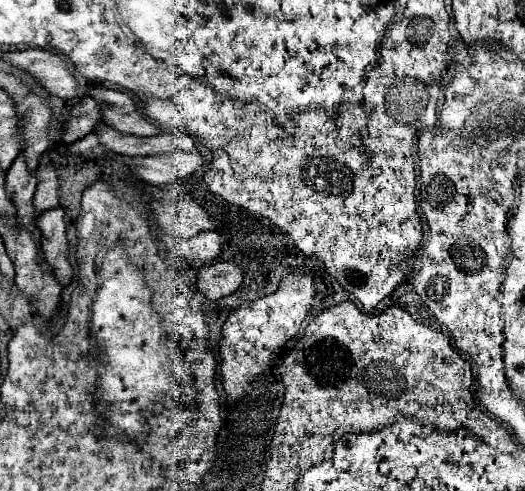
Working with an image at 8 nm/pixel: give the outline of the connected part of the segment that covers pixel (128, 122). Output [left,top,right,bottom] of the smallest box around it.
[90,87,162,137]

